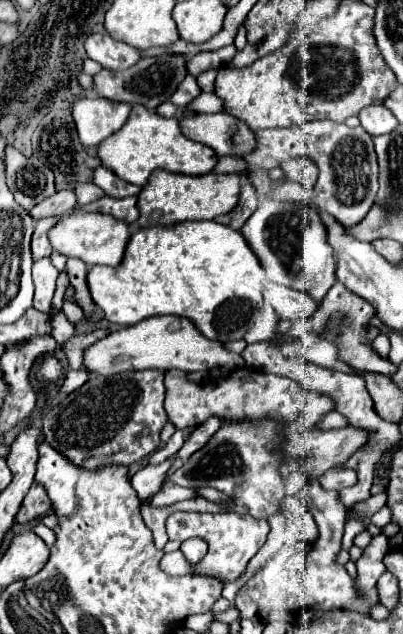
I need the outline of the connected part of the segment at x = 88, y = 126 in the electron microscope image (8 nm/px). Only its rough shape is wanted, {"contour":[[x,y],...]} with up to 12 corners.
{"contour":[[99,97],[73,105],[79,141],[97,147],[129,119],[131,105]]}

